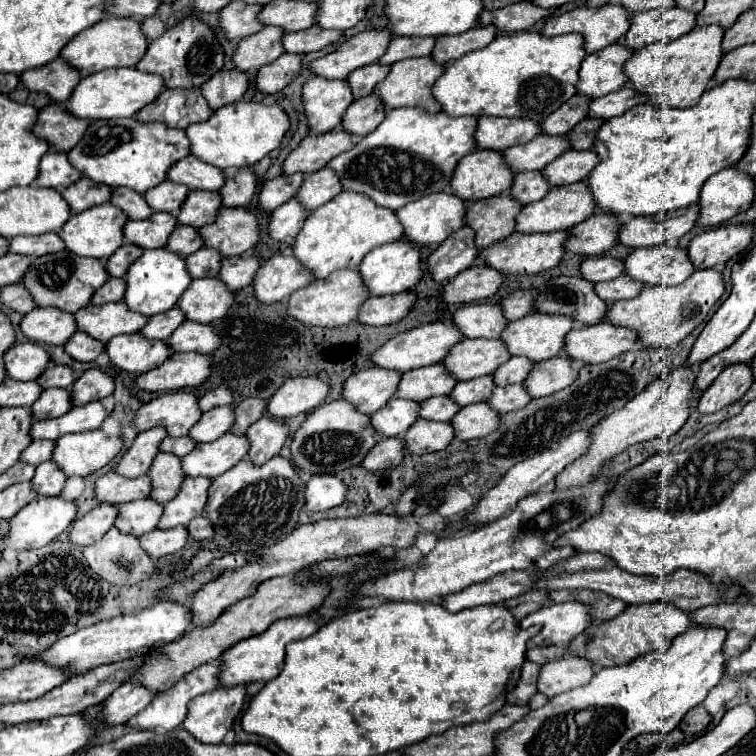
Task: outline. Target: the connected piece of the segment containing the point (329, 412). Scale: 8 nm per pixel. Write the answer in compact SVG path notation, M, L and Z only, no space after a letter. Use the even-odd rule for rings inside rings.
M336 400L312 410L292 440L292 458L298 468L312 474L338 474L346 468L358 466L364 456L378 442L378 432L370 424L370 416L358 412L350 402ZM304 446L304 452L302 452Z

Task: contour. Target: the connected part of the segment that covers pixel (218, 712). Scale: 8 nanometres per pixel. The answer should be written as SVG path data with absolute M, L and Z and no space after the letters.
M216 688L202 696L196 696L188 704L184 730L190 732L202 744L220 744L226 732L232 728L246 698L244 688Z

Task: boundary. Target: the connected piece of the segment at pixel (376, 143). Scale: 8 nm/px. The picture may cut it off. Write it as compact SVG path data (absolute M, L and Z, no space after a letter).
M418 106L394 108L374 132L354 144L352 150L336 156L330 168L342 174L344 190L364 192L376 204L398 210L408 202L416 202L422 196L442 192L450 186L460 158L476 148L476 126L476 116L454 118L446 112L428 114Z

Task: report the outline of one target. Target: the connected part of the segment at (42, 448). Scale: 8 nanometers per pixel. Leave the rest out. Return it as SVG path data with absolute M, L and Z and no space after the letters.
M34 440L24 452L22 452L22 462L30 462L34 466L38 466L40 462L46 462L52 458L56 442L54 440Z

